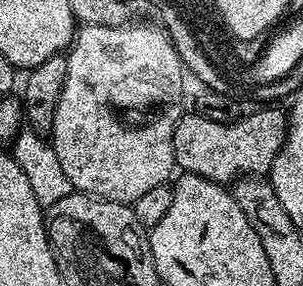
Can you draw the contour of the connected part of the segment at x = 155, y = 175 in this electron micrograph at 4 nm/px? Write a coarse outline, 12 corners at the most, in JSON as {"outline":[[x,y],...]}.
{"outline":[[83,24],[49,143],[133,204],[176,169],[185,69],[158,25]]}

